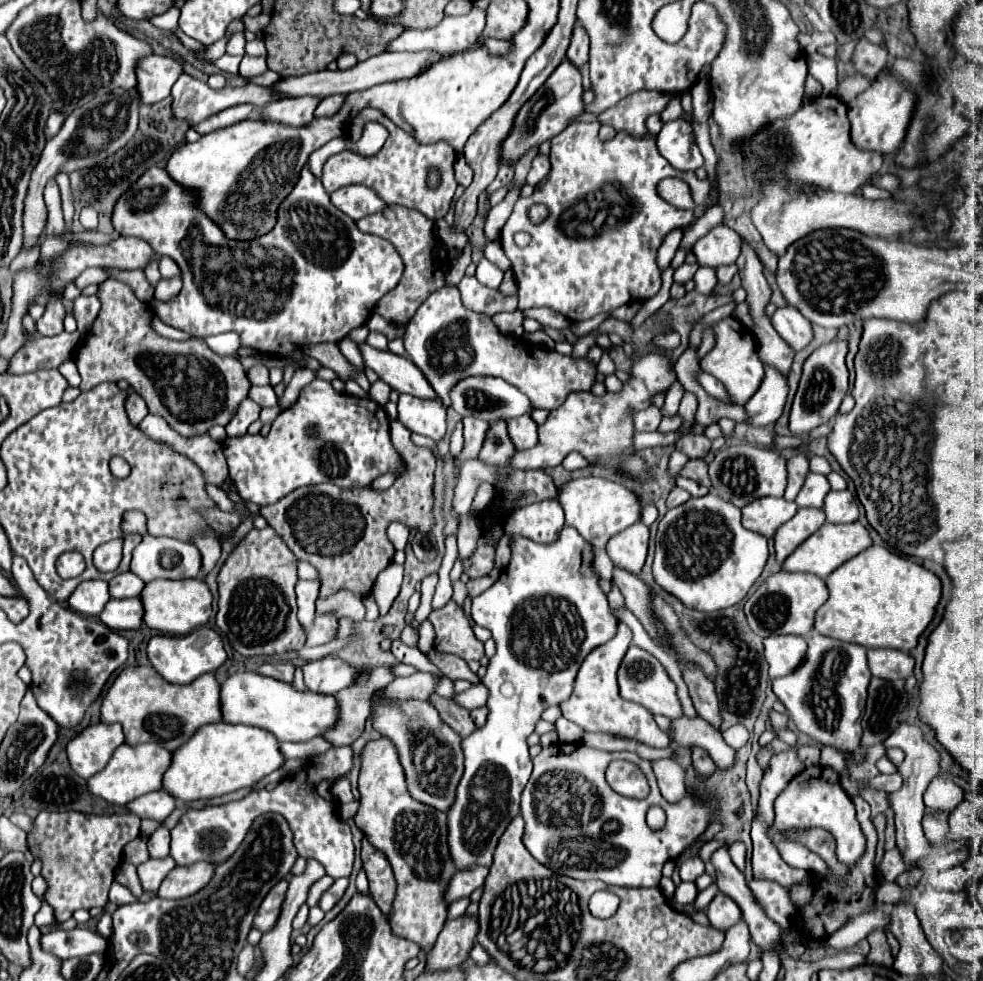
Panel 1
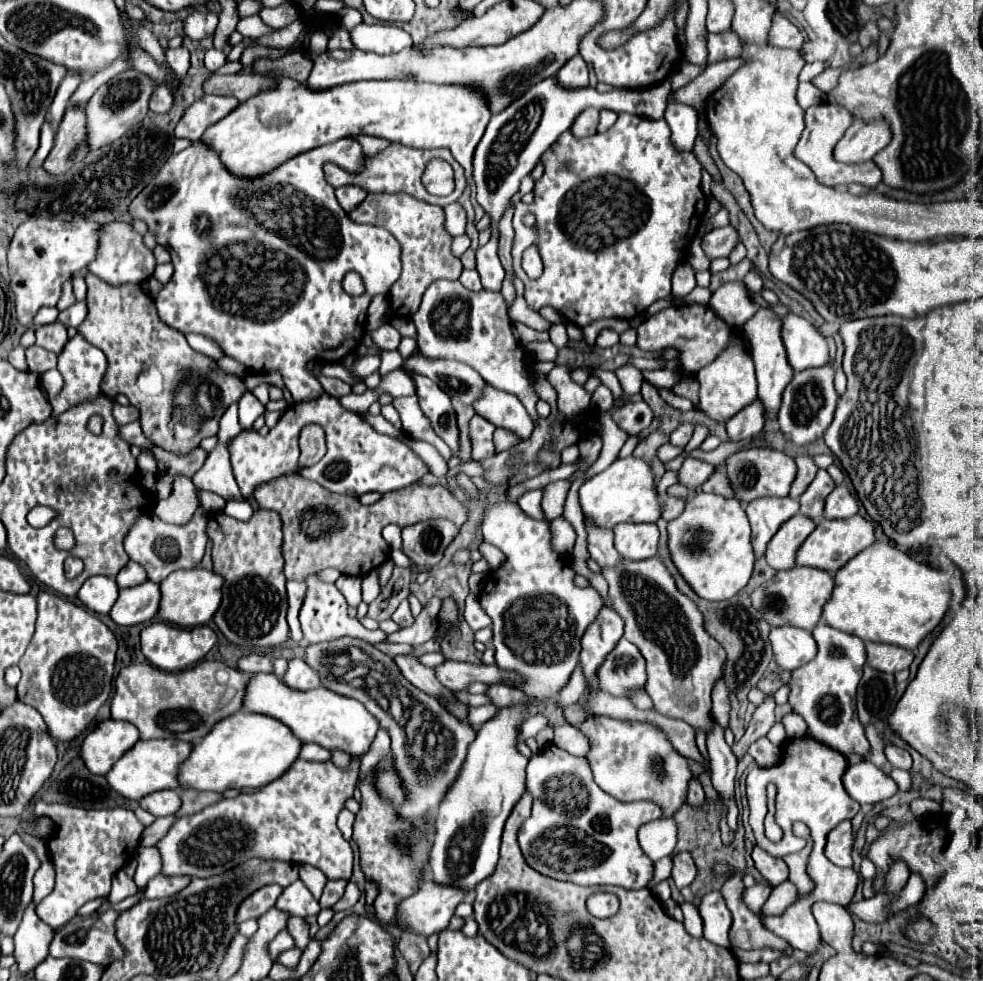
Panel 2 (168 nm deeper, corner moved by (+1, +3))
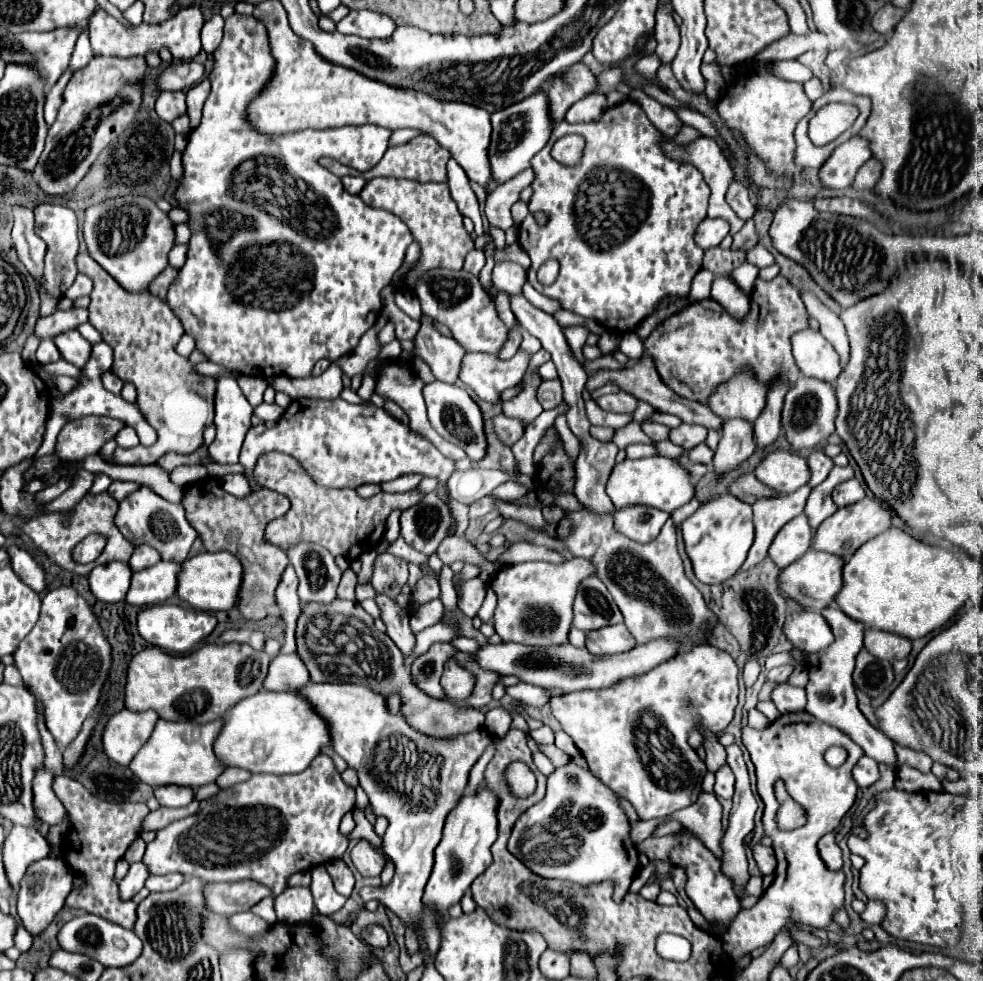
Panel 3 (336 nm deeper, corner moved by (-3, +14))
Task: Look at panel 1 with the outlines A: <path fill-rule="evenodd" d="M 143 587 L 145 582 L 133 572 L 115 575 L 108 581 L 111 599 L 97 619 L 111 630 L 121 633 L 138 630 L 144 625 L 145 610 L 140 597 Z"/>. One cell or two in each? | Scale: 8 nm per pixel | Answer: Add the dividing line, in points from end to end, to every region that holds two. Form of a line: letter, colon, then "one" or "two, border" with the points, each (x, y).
A: two, border (139, 596), (134, 595), (132, 597), (111, 599)

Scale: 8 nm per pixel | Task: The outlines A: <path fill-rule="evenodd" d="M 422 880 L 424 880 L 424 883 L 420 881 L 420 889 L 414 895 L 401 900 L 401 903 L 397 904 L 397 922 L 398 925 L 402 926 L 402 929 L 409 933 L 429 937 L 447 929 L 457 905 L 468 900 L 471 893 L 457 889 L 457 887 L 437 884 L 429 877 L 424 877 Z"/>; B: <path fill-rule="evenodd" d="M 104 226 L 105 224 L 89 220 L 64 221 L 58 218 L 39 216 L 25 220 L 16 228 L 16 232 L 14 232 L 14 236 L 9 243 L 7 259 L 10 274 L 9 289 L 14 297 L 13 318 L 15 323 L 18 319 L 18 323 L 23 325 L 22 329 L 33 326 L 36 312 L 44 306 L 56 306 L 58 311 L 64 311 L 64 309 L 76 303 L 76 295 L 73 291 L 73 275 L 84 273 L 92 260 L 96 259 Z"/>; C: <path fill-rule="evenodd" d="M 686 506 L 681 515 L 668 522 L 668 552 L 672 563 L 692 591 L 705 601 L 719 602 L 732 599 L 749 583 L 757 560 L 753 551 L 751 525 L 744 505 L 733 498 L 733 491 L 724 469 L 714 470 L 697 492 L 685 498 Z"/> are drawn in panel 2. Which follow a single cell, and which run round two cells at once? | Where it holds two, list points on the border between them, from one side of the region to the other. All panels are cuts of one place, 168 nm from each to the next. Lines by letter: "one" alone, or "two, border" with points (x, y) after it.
A: one
B: two, border (72, 278), (68, 278), (61, 285), (56, 305)
C: two, border (699, 490), (716, 493), (732, 498)

